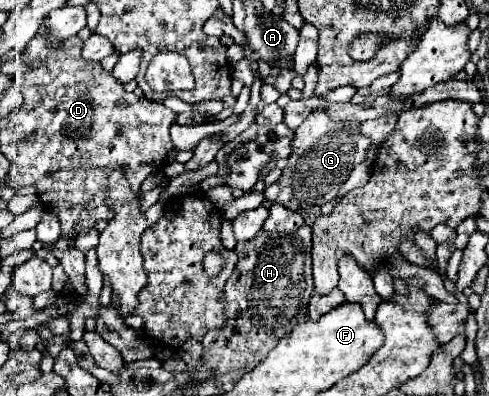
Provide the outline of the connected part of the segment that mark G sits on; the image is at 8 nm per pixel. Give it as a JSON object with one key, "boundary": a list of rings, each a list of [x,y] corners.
{"boundary":[[[323,108],[313,110],[313,114],[309,114],[309,118],[295,130],[289,164],[279,182],[265,188],[265,200],[279,202],[301,214],[319,212],[317,208],[335,198],[351,170],[367,158],[367,148],[369,140],[359,132],[359,122],[329,120]]]}

